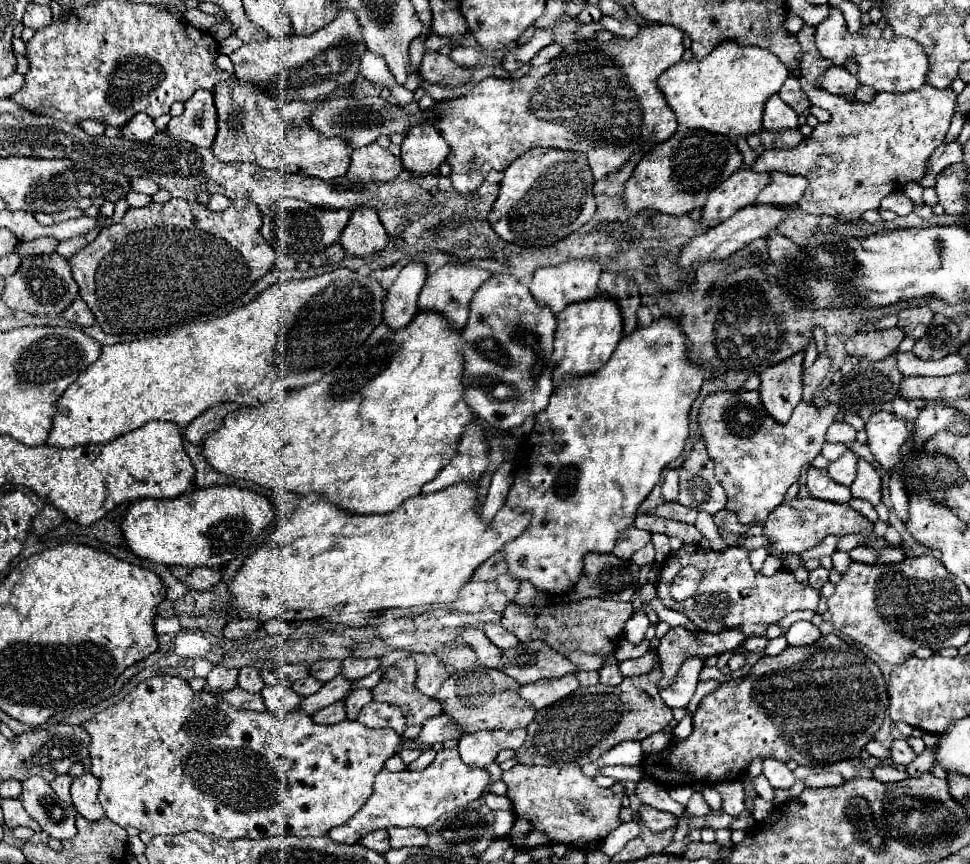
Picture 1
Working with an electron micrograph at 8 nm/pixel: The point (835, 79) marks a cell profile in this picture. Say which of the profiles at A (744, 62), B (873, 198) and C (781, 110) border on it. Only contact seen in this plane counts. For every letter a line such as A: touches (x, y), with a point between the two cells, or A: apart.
A: apart
B: touches (830, 93)
C: apart

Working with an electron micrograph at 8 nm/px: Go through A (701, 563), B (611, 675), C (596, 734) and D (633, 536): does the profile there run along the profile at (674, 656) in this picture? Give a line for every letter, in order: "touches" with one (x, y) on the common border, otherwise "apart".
A: touches (724, 629)
B: apart
C: touches (659, 678)
D: apart

